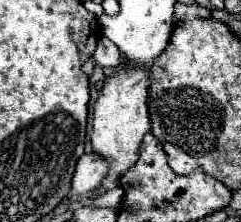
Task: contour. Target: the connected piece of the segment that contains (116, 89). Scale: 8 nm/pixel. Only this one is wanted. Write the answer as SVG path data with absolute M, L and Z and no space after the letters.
M122 63L116 67L116 75L110 77L100 91L98 101L94 103L94 129L92 129L92 149L102 159L106 159L110 171L100 183L100 189L94 193L94 197L104 195L108 189L120 187L120 177L138 161L138 147L142 143L142 137L150 131L150 119L148 119L148 107L146 107L146 95L148 95L148 71L132 71L124 67Z

